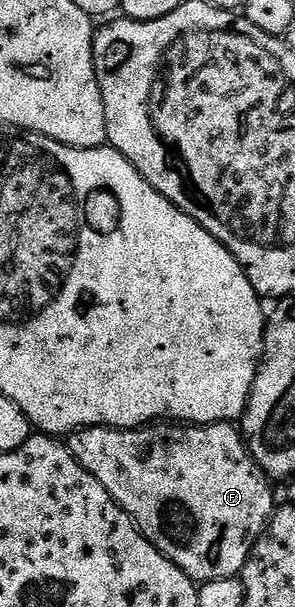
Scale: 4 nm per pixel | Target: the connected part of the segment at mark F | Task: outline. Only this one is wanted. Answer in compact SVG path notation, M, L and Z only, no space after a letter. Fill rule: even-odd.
M158 421L128 429L83 427L68 436L67 446L75 461L129 514L145 539L198 584L240 576L251 549L275 510L274 484L253 460L233 423L178 425L173 421Z

